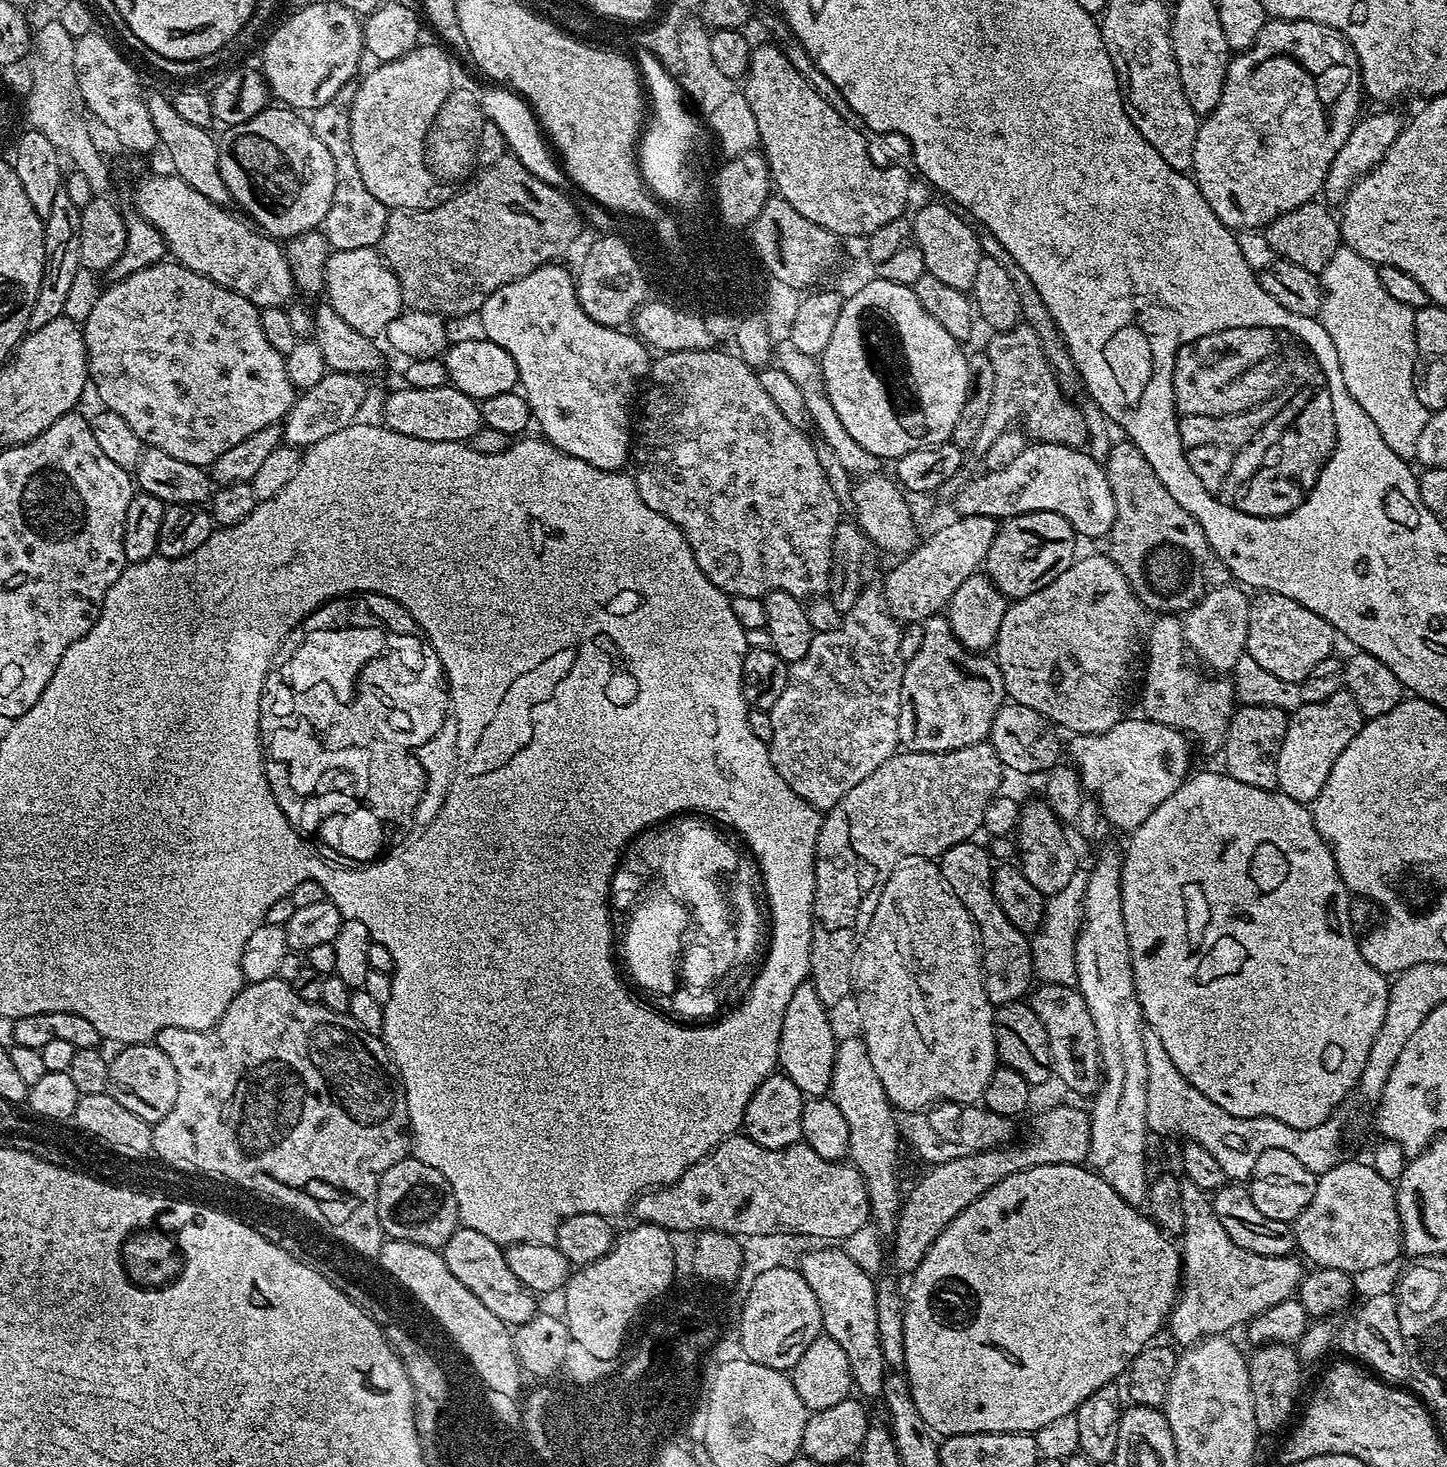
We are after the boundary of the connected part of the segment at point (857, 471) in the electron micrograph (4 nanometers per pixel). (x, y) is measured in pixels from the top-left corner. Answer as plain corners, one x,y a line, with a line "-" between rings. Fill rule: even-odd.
787,336
781,337
773,343
771,367
782,370
784,374
789,375
802,392
803,402
806,403
809,421
815,424
819,433
819,439
826,442
833,448
834,454
837,455
838,462
846,468
848,473
854,476
875,475
881,468
882,462
879,457
870,454
865,447
859,446
854,438
847,433
846,428
838,419
838,414
834,411
834,406
830,405
828,395
825,393
823,372
820,368
817,357
803,354
802,350
795,349
794,342
790,342

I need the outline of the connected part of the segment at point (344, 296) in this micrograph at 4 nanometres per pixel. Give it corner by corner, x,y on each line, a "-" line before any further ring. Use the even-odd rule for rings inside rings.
376,248
332,252
328,258
328,265
324,267
324,292
327,303
331,304
334,310
338,310
338,314
342,314
342,319
349,326
354,326
358,334
373,338
384,334
390,322
398,318
405,307
402,290
398,286
398,278
390,271
387,262

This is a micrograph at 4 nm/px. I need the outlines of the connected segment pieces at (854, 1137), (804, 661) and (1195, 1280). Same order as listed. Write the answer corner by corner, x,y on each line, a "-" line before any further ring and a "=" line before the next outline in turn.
859,1035
848,1036
845,1040
843,1037
837,1043
830,1097
841,1110
842,1117
846,1118
846,1126
849,1127
847,1155
864,1179
868,1191
868,1211
874,1227
881,1234
895,1233
896,1217
900,1214
902,1203
899,1176
902,1139
898,1112
889,1102
878,1074
874,1074
870,1054
=
879,587
868,588
853,602
852,609
843,613
840,625
829,632
815,633
810,650
789,667
786,690
782,690
769,712
772,735
767,742
768,753
786,786
811,808
834,807
901,747
898,718
906,660
903,655
900,657
900,628
884,604
883,591
=
1180,1180
1182,1196
1182,1213
1185,1224
1182,1231
1182,1279
1178,1289
1176,1304
1172,1307
1172,1314
1168,1318
1167,1327
1172,1328
1171,1339
1180,1346
1197,1344
1205,1336
1218,1336
1231,1333
1231,1328
1247,1325
1253,1316
1270,1310
1270,1306
1278,1306
1278,1302
1291,1300
1297,1295
1297,1288
1306,1275
1306,1268
1295,1255
1291,1256
1263,1256
1254,1254
1250,1250
1242,1250
1226,1234
1222,1222
1214,1214
1214,1208
1209,1193
1203,1192
1194,1182

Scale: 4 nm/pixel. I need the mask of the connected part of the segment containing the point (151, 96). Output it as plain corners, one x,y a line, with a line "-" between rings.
148,92
146,96
148,109
150,110
150,122
154,122
156,139
168,151
172,159
171,171
181,176
190,186
194,186
200,194
206,194
216,204
227,205
230,197
228,188
222,182
220,173
220,146
217,137
202,126
193,126
191,122
185,122
174,110
171,99
160,92

